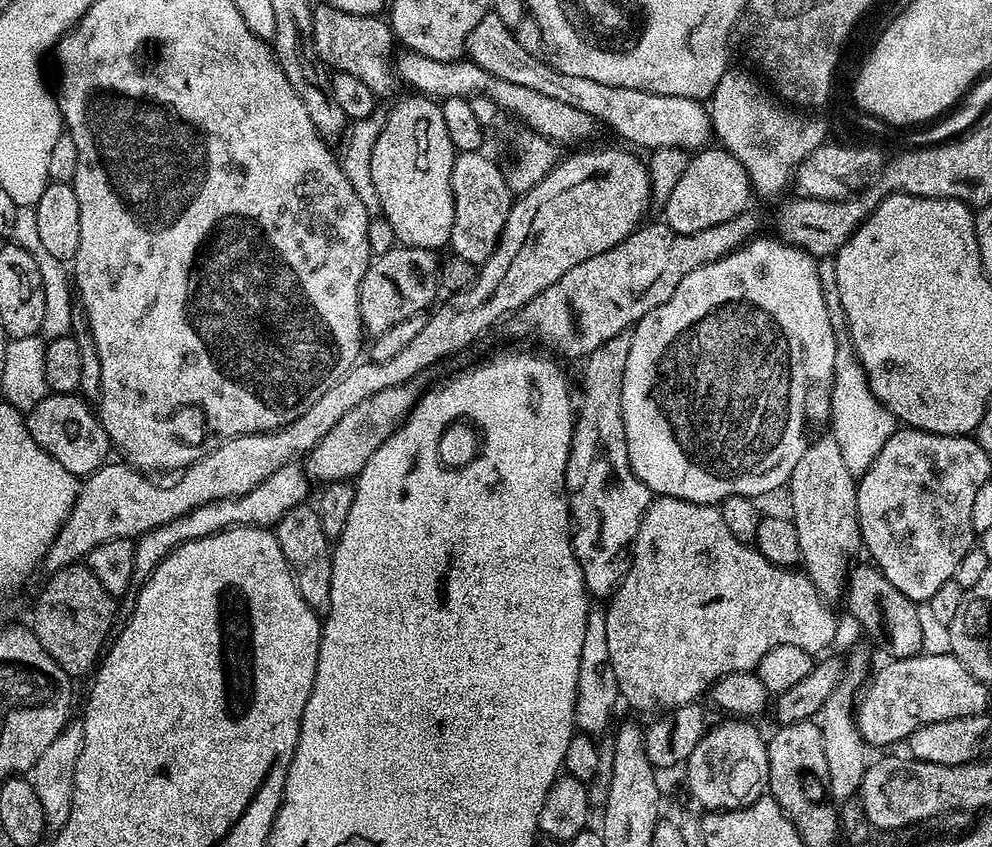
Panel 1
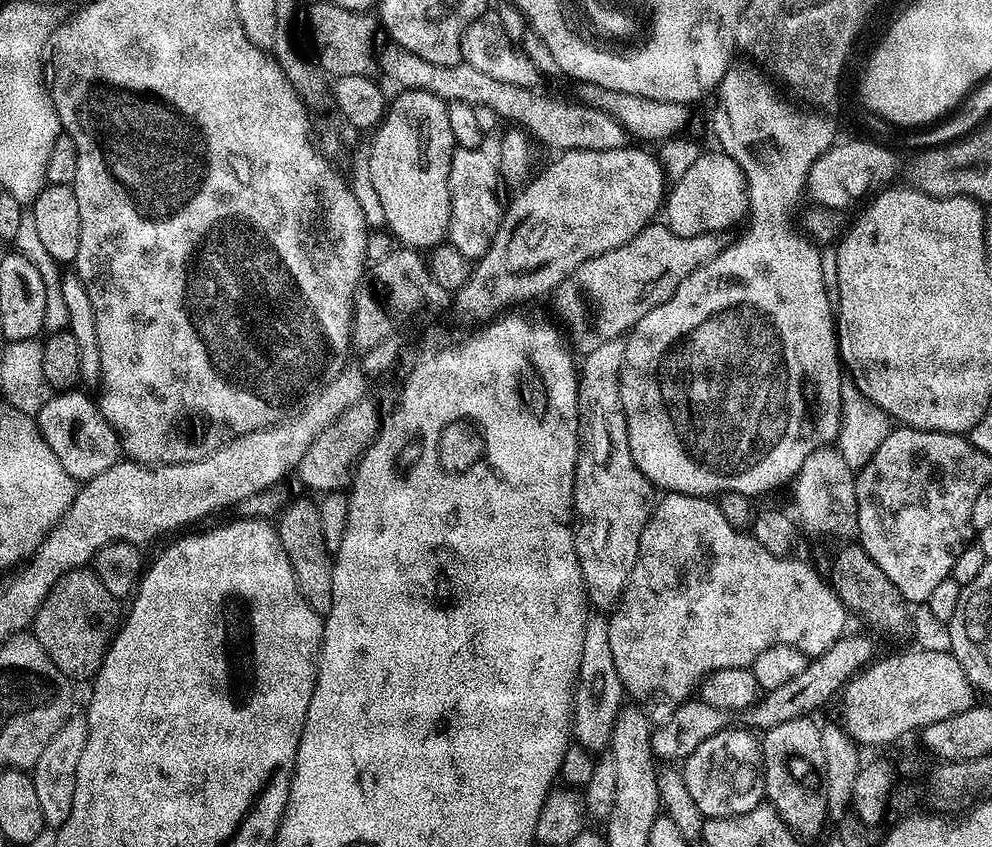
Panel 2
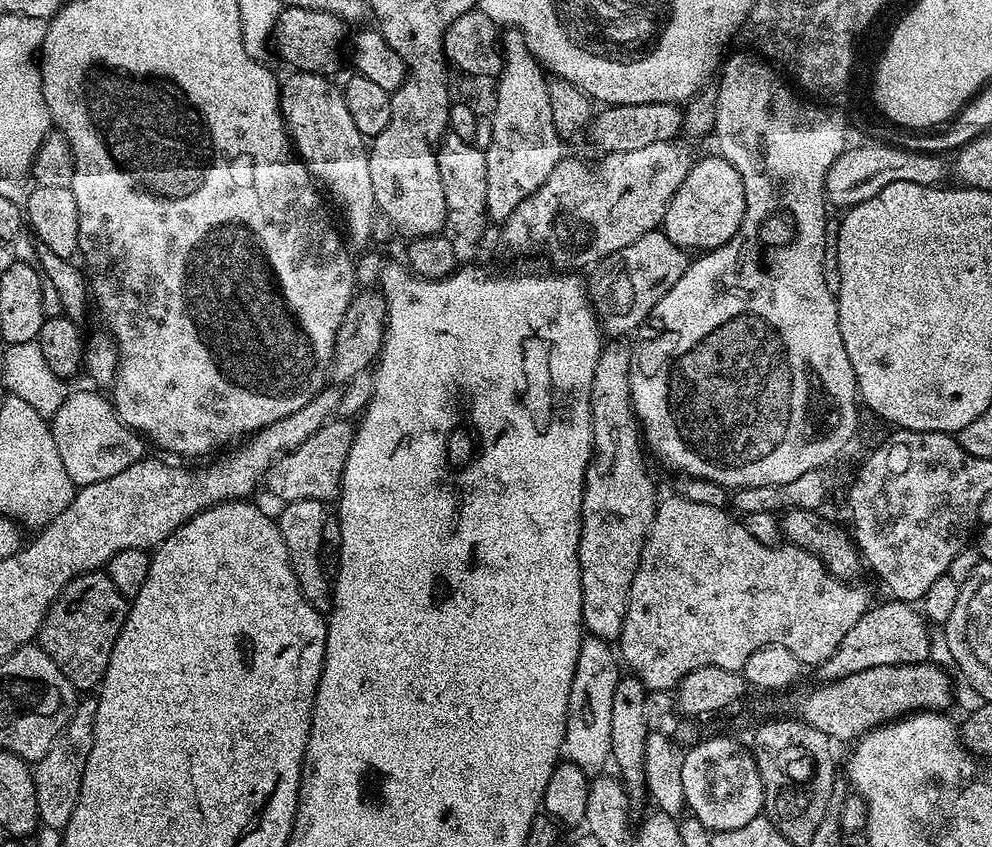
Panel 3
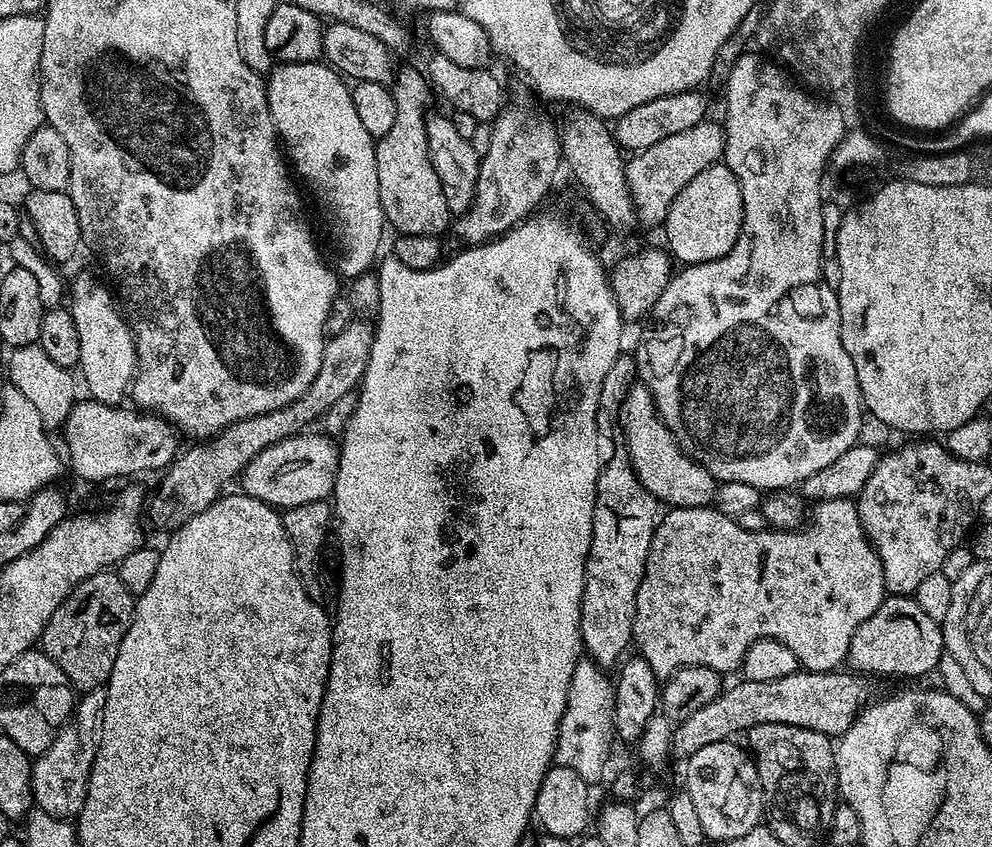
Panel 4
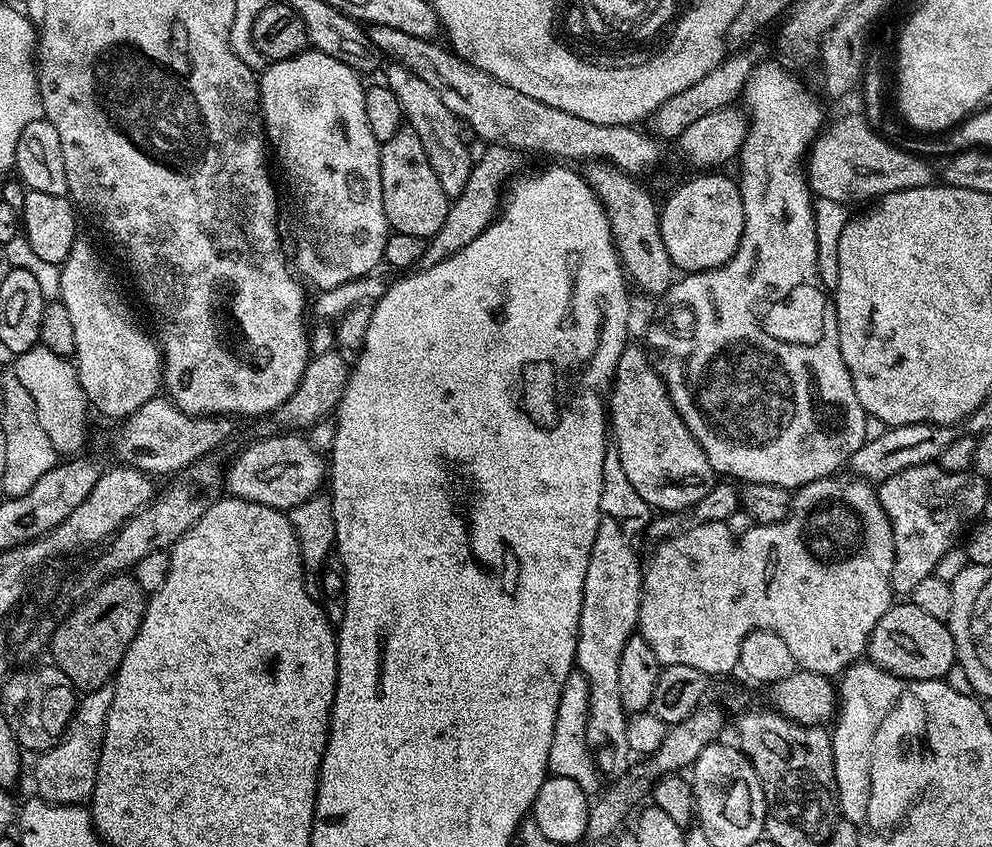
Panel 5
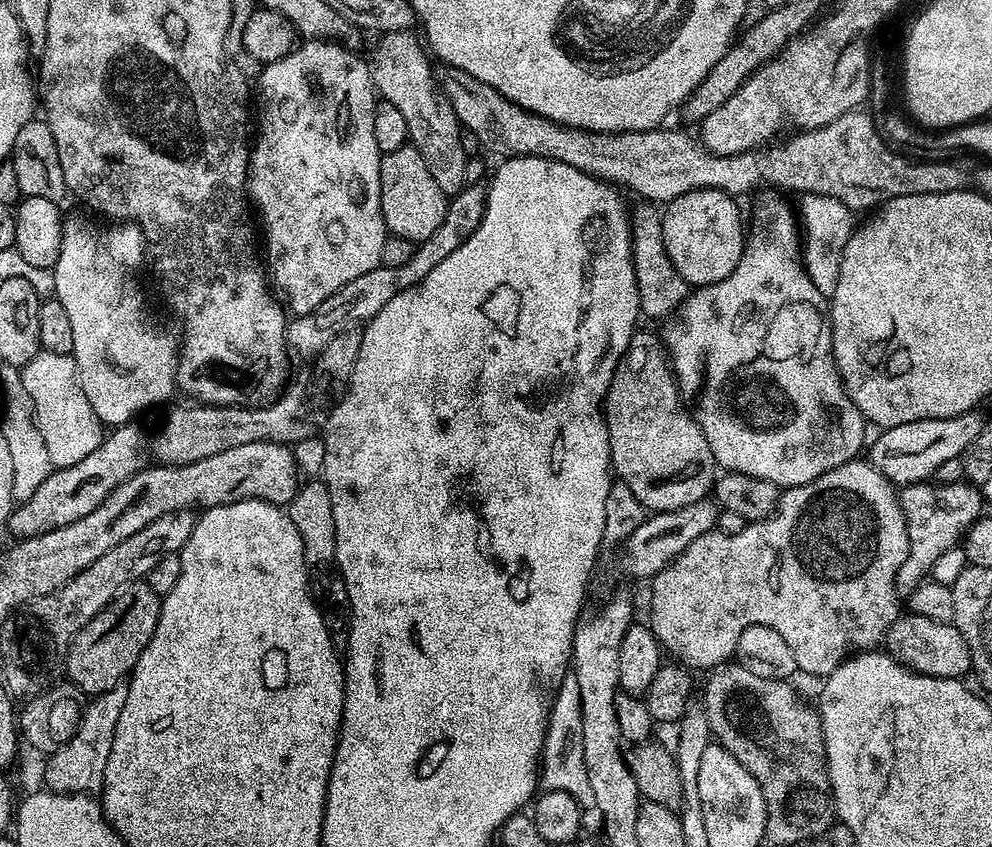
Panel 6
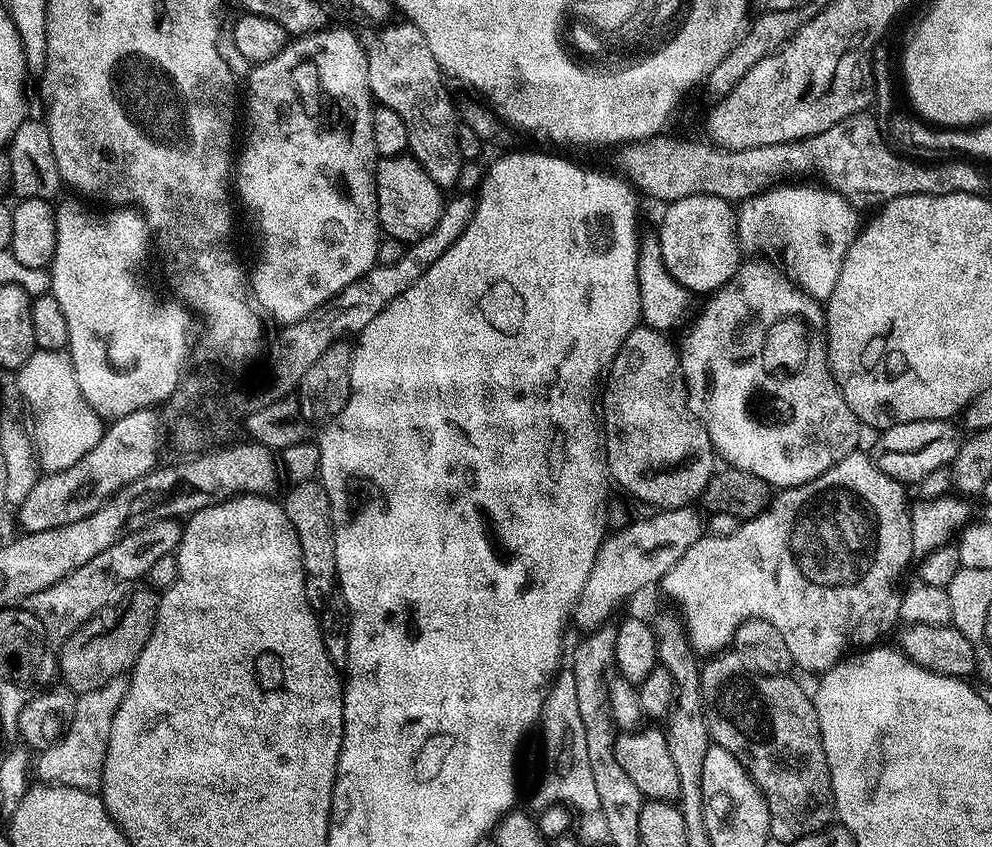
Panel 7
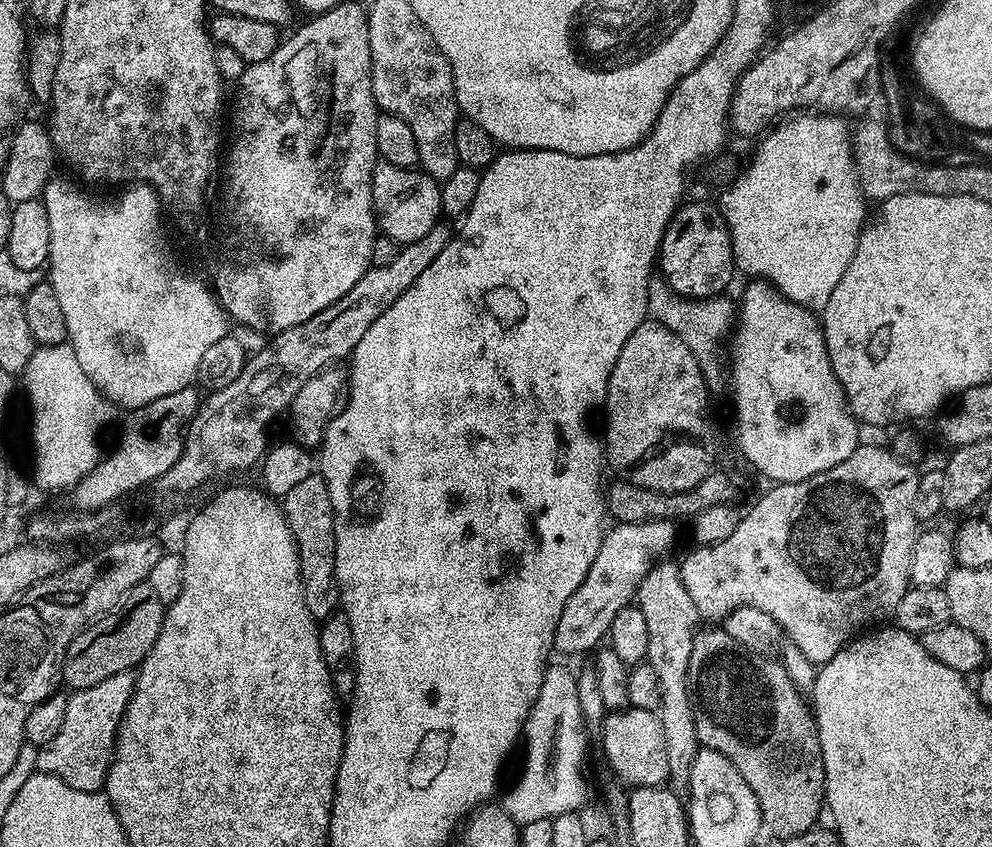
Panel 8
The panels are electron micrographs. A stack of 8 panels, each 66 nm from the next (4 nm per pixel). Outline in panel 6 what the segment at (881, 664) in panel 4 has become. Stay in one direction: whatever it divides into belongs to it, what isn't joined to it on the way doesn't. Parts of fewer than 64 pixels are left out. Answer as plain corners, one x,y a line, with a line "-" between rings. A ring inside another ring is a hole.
901,614
888,627
887,644
887,655
894,657
911,672
921,672
923,676
960,680
972,668
973,649
964,641
964,636
956,629
955,623
943,624
930,618

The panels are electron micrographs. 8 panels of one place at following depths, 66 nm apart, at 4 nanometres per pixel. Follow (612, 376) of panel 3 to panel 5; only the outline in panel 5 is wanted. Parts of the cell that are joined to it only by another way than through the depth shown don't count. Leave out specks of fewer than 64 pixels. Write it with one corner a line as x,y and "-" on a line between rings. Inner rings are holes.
615,450
604,455
602,466
602,502
598,534
588,559
584,597
580,611
580,635
576,638
576,663
588,683
588,725
586,738
601,777
615,778
630,765
626,742
629,713
624,711
618,694
618,662
622,649
637,631
640,623
640,592
644,589
642,556
636,553
636,539
645,535
654,519
654,510
642,502
630,478
622,471

